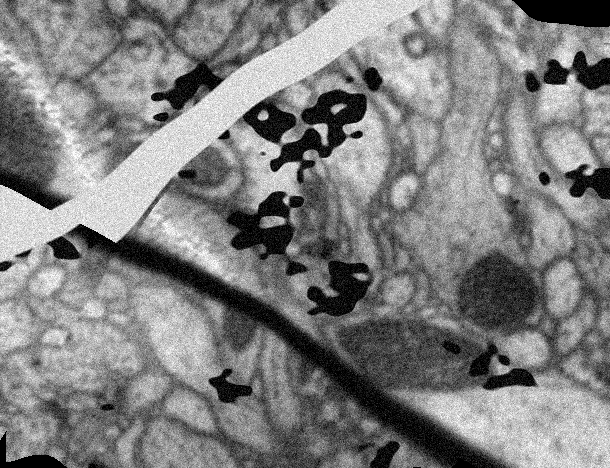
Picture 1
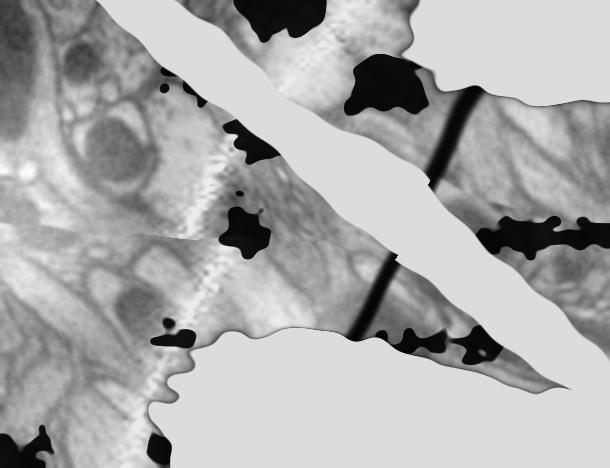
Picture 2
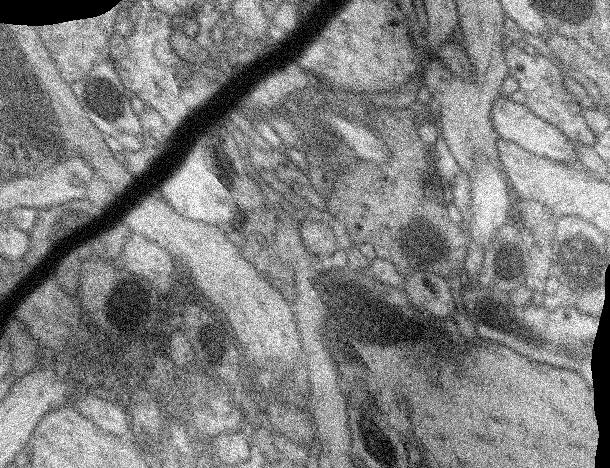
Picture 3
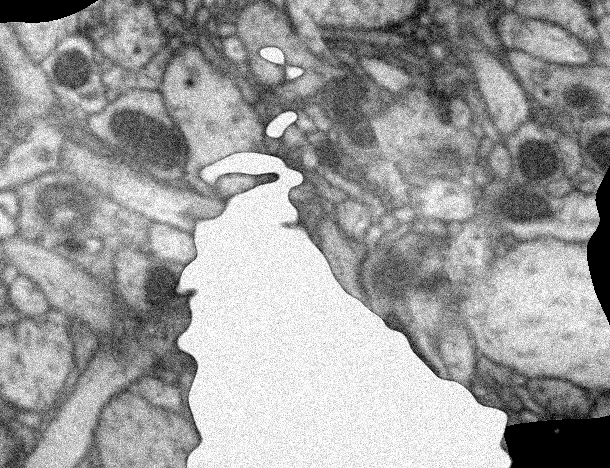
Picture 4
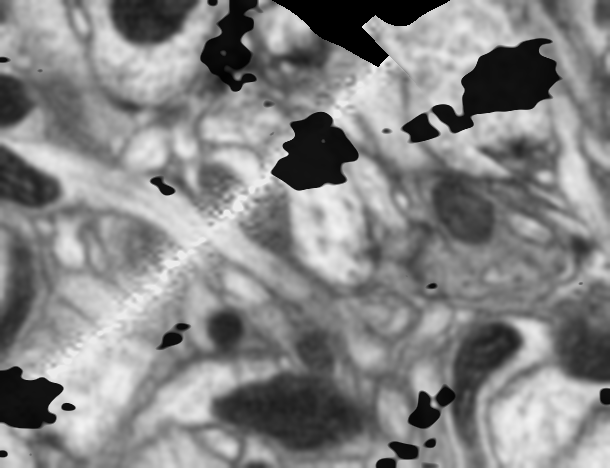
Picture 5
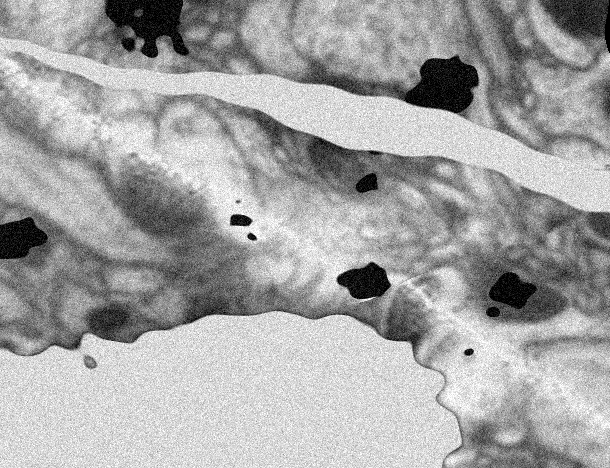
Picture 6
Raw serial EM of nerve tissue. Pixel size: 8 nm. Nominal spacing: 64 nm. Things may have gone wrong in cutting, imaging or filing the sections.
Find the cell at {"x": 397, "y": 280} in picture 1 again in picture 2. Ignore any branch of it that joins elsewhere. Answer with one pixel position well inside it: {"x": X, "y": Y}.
{"x": 371, "y": 269}

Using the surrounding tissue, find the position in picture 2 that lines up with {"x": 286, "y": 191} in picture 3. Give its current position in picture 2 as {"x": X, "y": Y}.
{"x": 291, "y": 221}

